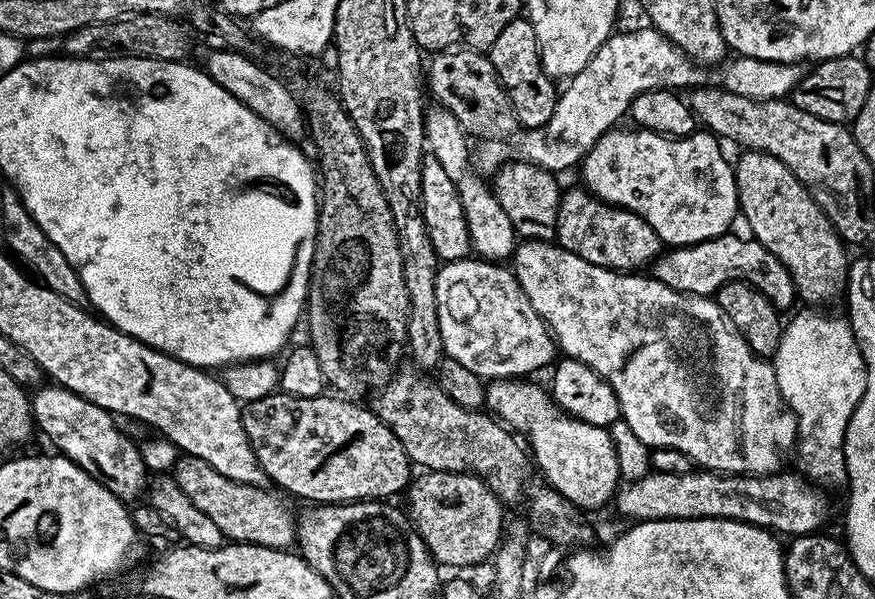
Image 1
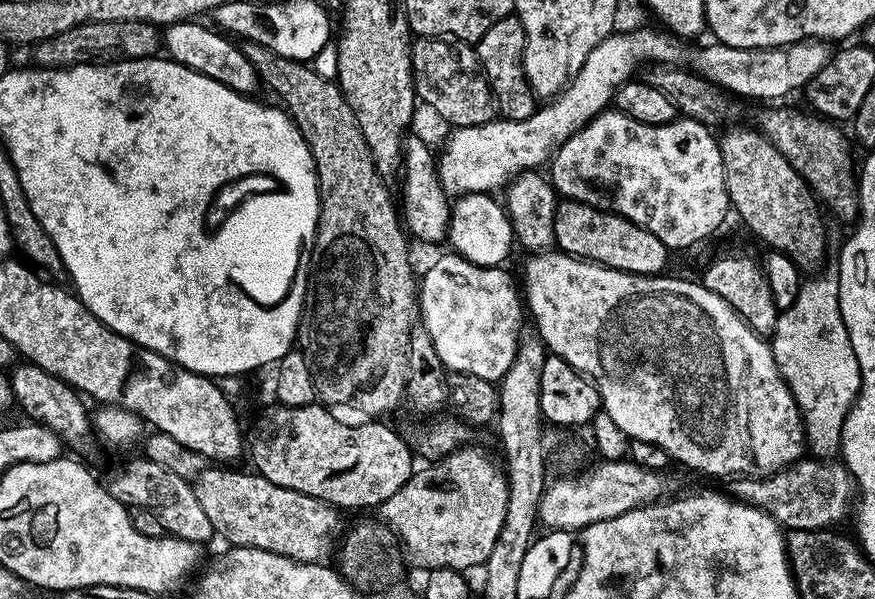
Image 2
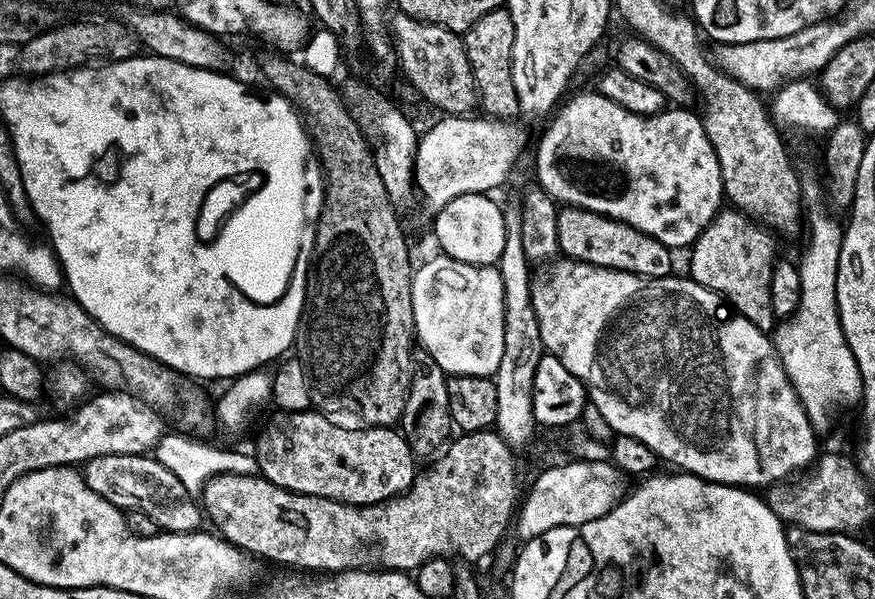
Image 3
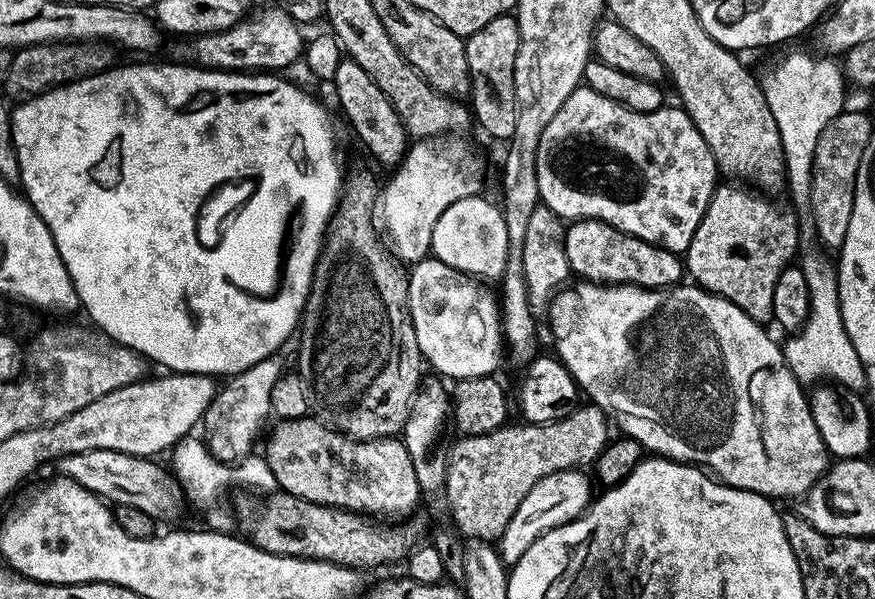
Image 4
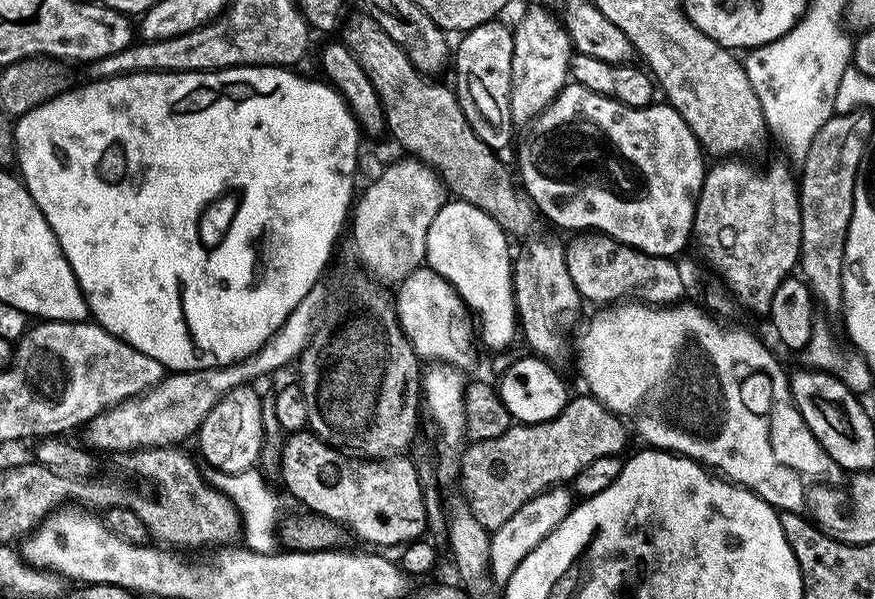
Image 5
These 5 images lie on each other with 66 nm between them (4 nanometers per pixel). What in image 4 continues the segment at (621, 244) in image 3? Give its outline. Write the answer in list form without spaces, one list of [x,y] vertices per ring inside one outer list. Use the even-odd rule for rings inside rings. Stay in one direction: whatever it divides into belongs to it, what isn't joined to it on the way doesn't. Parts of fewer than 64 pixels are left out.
[[[574,220],[565,227],[564,245],[569,269],[597,284],[637,284],[640,288],[666,288],[685,275],[681,257],[657,244],[634,238],[601,220]]]

